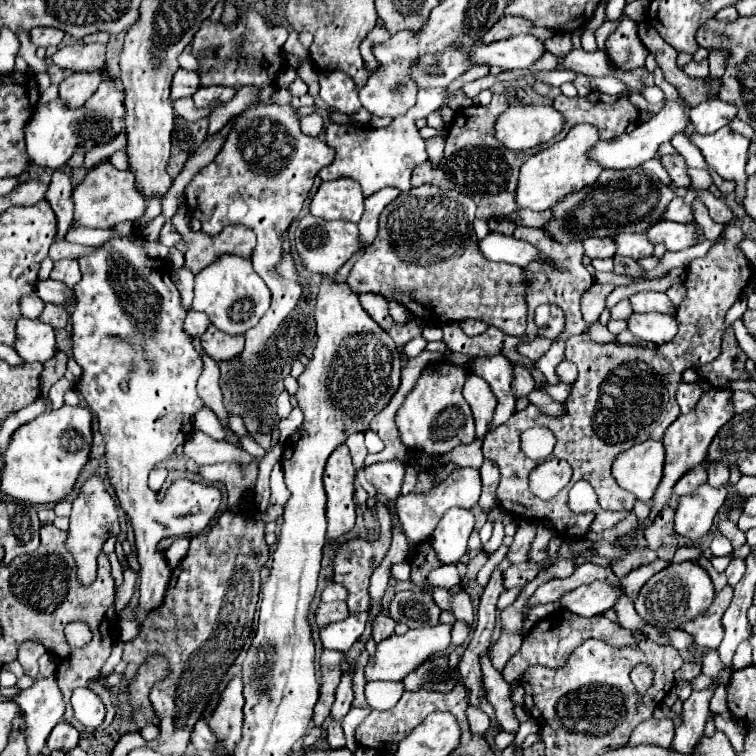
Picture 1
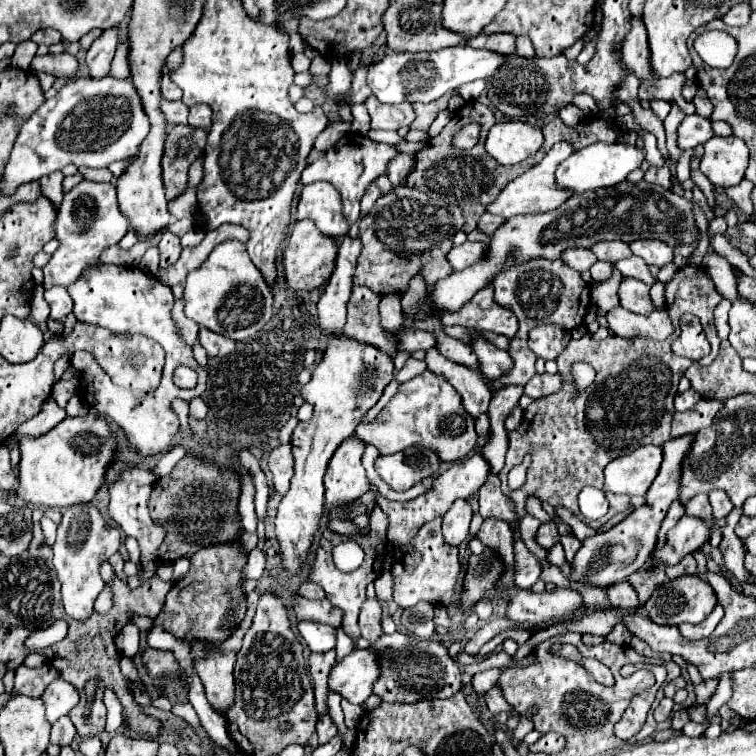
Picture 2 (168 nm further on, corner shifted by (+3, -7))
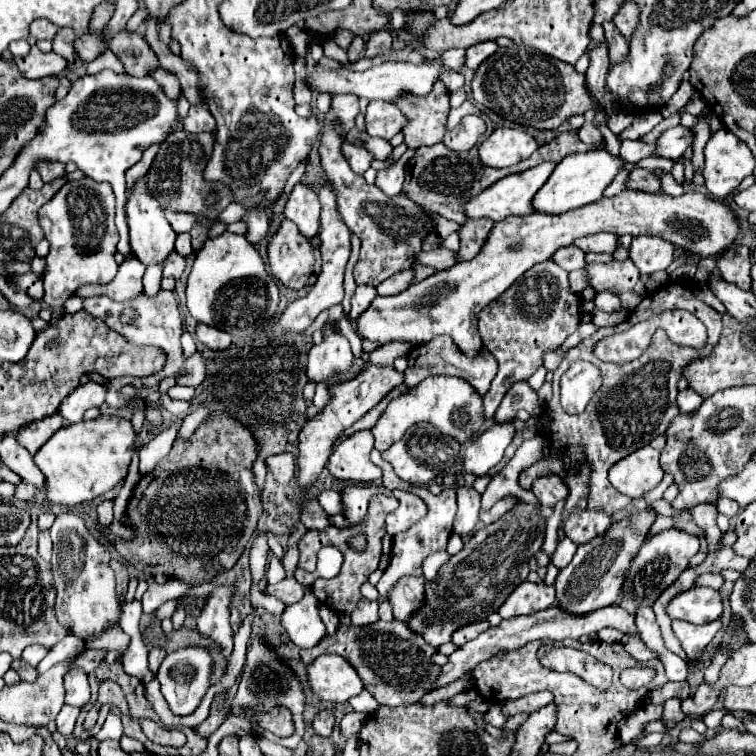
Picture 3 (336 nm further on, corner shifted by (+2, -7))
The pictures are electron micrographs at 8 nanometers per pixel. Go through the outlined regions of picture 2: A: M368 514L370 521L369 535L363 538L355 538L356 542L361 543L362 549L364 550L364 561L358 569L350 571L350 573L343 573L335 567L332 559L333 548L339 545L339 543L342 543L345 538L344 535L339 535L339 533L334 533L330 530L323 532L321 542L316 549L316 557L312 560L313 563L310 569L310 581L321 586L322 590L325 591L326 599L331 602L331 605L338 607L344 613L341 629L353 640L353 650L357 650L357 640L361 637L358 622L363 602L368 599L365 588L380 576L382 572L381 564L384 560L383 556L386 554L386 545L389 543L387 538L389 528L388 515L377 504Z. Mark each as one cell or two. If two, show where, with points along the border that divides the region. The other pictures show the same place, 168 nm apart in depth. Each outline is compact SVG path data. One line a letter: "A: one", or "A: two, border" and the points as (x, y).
A: one

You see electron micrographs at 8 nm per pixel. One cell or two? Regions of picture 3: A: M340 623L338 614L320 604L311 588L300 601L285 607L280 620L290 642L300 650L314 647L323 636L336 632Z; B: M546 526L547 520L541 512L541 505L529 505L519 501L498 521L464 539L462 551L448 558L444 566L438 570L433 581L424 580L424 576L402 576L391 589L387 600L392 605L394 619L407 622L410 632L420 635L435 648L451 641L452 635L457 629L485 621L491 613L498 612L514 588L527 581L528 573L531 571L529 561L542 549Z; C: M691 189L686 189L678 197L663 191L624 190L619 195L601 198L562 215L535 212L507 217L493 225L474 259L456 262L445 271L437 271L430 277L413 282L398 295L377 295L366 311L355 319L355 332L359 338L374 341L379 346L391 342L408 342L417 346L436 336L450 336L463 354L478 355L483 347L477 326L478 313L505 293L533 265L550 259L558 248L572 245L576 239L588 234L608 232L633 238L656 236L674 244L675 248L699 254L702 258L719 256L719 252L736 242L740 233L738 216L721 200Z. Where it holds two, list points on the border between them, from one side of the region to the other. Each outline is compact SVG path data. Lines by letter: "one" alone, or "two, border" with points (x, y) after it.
A: two, border (319, 603), (316, 606), (318, 609), (317, 613), (327, 633)
B: two, border (425, 580), (423, 583), (422, 602), (408, 617), (407, 622)
C: one

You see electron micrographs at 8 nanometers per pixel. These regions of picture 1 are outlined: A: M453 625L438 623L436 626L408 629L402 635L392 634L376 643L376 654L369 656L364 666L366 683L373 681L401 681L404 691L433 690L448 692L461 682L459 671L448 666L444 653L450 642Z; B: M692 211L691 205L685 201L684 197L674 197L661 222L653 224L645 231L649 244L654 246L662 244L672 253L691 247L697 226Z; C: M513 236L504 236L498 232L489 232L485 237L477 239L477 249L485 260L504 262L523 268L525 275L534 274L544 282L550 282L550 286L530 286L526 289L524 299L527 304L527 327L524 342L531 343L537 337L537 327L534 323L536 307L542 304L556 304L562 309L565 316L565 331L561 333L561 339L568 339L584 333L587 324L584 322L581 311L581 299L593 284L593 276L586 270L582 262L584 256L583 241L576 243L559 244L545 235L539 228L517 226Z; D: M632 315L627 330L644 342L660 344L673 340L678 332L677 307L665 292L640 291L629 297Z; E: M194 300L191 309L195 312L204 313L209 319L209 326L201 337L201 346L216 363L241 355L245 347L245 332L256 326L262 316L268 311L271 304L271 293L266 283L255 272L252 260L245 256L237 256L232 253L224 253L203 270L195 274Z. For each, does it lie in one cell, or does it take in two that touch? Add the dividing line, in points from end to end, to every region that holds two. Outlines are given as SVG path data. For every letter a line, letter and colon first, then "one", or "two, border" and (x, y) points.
A: two, border (443, 653), (438, 652), (430, 655), (400, 680)
B: two, border (663, 219), (666, 218), (679, 223), (694, 221)
C: two, border (513, 237), (529, 242), (535, 248), (537, 257), (524, 268)
D: two, border (633, 311), (658, 311), (675, 314)
E: two, border (209, 323), (227, 333), (244, 335)

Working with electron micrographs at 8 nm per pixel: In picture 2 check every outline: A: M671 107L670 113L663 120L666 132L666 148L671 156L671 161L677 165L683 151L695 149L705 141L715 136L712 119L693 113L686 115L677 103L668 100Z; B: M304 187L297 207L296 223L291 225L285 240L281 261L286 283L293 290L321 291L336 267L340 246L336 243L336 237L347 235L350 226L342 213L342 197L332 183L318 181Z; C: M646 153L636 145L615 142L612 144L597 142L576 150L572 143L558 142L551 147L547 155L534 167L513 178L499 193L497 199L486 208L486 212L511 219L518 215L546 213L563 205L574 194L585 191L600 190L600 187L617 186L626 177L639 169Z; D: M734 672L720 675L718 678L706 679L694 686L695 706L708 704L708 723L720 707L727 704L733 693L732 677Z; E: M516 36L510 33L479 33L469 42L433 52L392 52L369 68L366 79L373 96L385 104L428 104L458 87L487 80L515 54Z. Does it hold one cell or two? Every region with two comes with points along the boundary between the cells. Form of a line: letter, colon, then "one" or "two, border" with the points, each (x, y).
A: two, border (686, 115), (678, 125), (676, 139), (677, 144), (683, 150)
B: two, border (296, 220), (311, 219), (322, 233), (335, 237)
C: two, border (575, 149), (556, 167), (554, 173), (556, 183), (559, 186), (570, 189), (574, 193)
D: two, border (719, 677), (718, 684), (710, 697), (708, 705)
E: two, border (468, 42), (474, 48), (494, 50), (497, 53), (509, 56)

